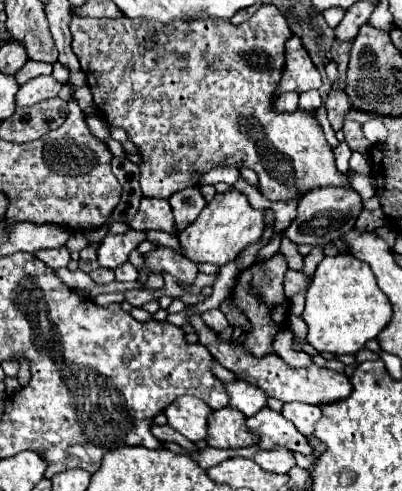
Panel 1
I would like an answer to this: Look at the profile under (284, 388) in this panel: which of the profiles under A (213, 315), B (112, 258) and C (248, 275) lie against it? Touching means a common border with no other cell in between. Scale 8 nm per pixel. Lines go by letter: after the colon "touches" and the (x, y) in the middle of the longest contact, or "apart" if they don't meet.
A: touches (207, 325)
B: apart
C: touches (251, 351)

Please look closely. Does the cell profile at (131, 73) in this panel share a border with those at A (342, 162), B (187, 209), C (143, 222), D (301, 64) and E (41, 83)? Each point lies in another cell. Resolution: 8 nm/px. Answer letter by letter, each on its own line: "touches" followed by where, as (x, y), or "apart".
A: touches (335, 163)
B: touches (182, 190)
C: touches (156, 197)
D: touches (283, 65)
E: apart

